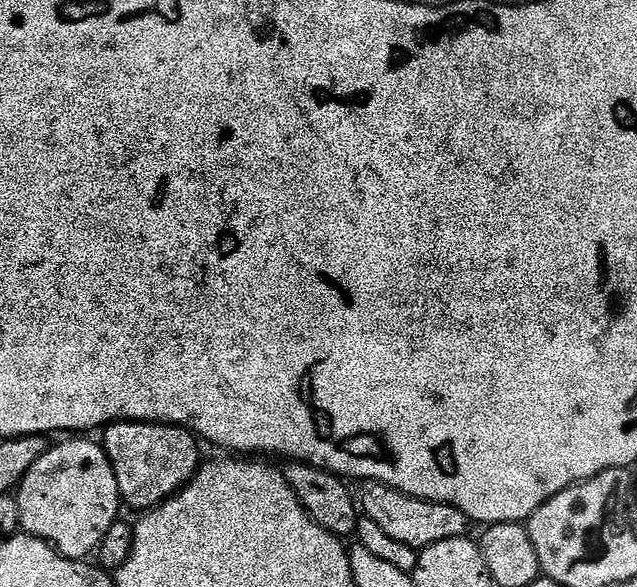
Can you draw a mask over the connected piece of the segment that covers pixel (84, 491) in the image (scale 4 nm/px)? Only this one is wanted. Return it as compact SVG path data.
M70 436L67 442L59 446L51 445L28 468L28 472L22 477L22 481L16 487L16 497L20 508L19 527L25 533L50 543L58 553L66 558L86 560L97 551L100 540L112 528L114 522L119 521L120 499L118 485L116 484L116 472L110 463L110 457L97 441L89 442L86 436Z

